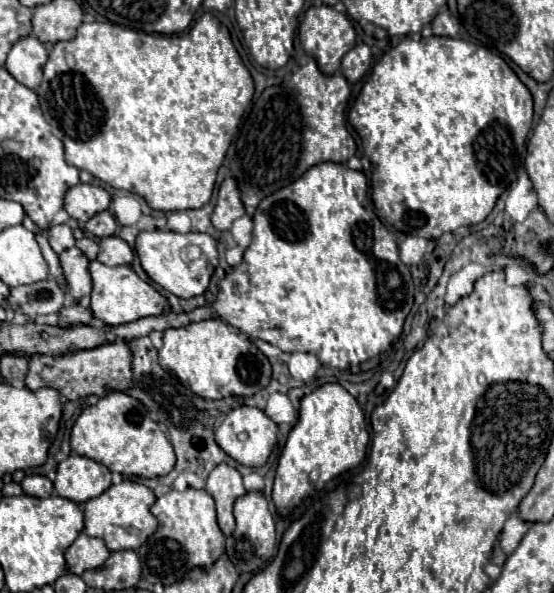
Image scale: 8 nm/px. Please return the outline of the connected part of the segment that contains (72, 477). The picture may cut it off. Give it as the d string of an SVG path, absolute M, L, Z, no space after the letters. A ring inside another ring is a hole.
M69 455L57 465L55 491L57 495L73 503L85 503L89 499L95 499L109 487L111 471L89 457Z

